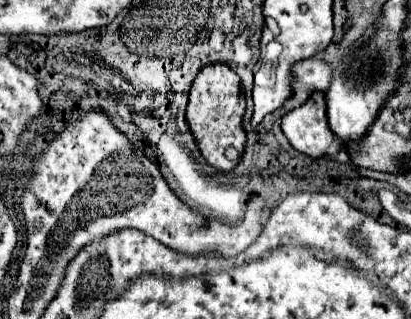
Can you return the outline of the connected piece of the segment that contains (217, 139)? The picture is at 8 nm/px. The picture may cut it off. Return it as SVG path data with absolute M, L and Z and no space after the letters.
M227 63L205 65L197 73L189 91L187 123L195 135L195 141L203 157L215 169L231 171L241 161L245 149L245 131L241 123L243 113L245 113L245 91L237 73Z

